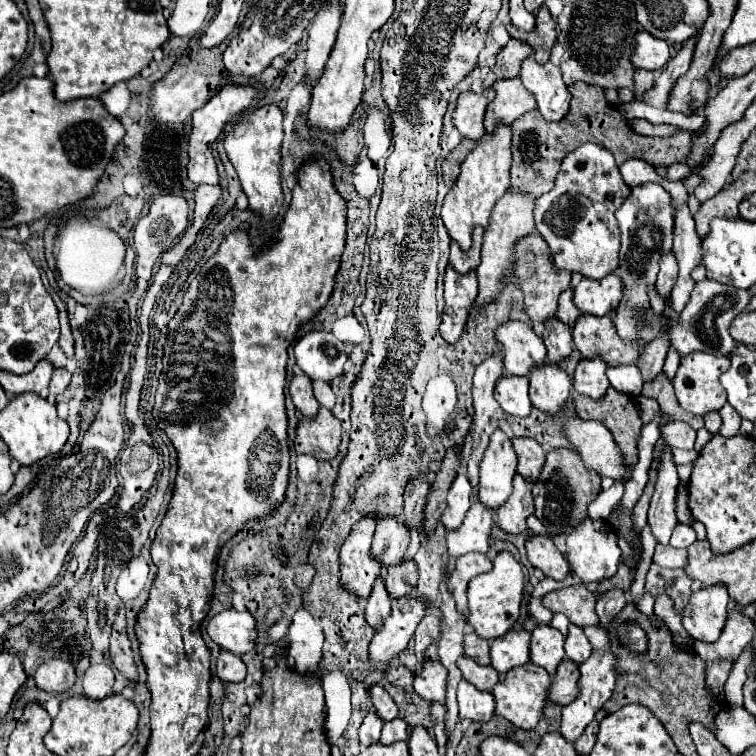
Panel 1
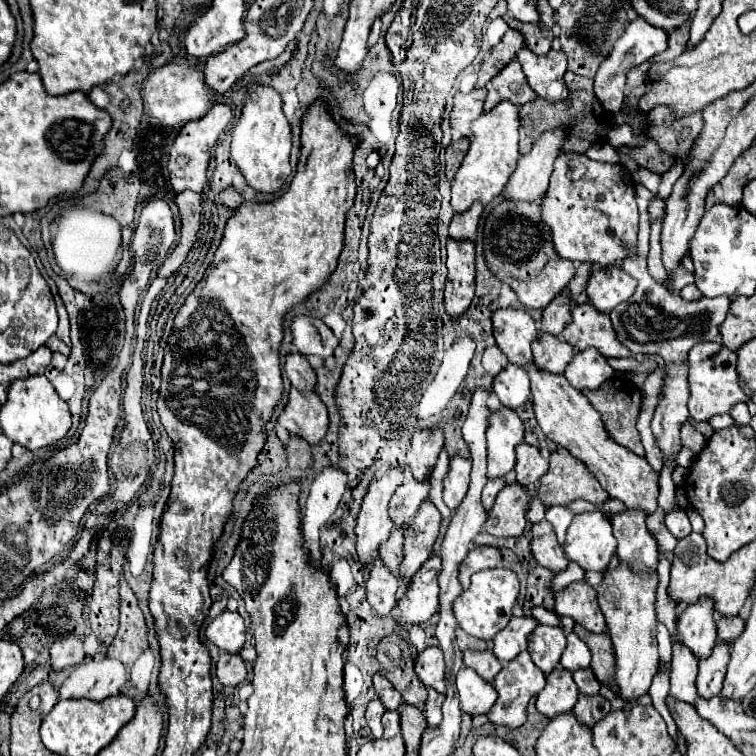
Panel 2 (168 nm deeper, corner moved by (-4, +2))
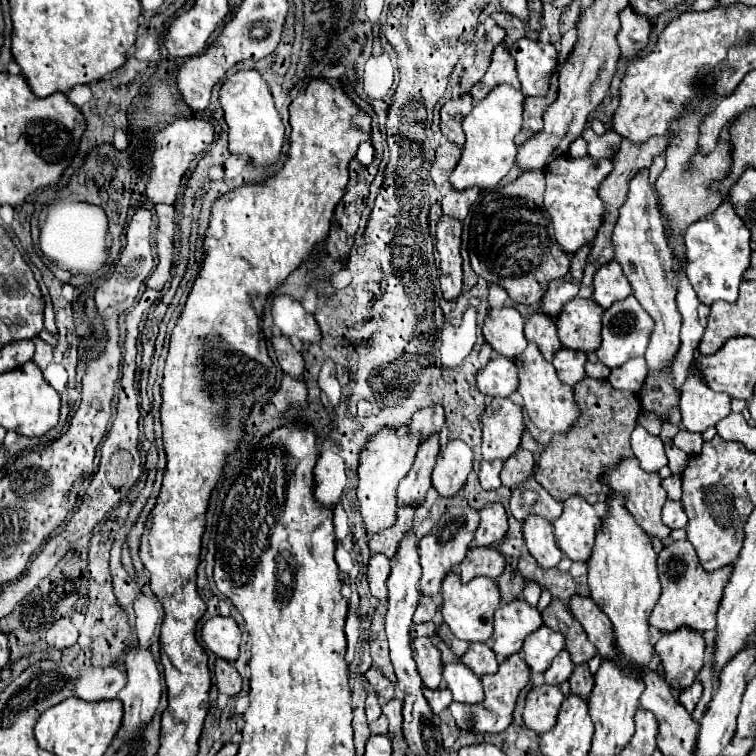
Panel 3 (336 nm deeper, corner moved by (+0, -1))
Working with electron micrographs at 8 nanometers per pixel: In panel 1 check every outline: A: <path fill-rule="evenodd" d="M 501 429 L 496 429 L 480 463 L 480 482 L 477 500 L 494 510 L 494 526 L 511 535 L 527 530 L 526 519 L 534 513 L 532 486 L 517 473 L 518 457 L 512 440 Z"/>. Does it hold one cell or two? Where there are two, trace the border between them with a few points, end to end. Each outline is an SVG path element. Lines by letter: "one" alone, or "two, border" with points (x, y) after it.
A: two, border (517, 473), (512, 479), (510, 494), (502, 505), (494, 510)

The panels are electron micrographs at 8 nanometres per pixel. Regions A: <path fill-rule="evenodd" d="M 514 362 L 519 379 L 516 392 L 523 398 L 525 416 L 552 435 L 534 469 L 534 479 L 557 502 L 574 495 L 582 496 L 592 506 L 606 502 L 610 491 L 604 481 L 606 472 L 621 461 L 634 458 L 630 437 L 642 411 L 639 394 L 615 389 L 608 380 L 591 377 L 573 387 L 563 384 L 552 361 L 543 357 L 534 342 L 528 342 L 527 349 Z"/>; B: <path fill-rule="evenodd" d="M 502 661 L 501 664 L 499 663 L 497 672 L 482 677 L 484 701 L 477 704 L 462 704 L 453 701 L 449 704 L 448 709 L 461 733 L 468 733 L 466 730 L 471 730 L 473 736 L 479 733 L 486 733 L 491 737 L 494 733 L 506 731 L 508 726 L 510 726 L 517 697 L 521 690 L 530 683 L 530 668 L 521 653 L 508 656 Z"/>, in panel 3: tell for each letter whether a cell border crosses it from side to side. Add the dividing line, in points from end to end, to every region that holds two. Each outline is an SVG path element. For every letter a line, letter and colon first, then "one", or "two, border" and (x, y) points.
A: two, border (572, 387), (579, 414), (566, 432), (552, 435)
B: one

